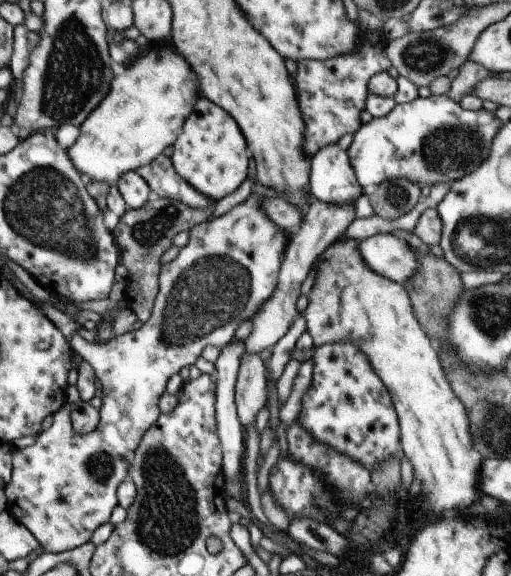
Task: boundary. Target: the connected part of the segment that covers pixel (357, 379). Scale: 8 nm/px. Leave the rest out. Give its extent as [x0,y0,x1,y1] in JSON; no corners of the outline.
[298,342,406,473]

